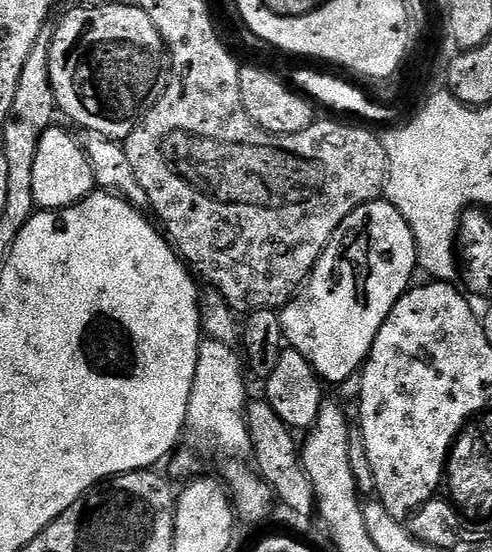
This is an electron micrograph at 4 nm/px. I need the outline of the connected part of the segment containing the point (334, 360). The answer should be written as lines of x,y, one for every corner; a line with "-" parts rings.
384,198
359,206
359,210
343,218
339,230
335,230
331,242
327,242
319,262
315,262
312,274
293,301
280,309
285,344
303,354
326,385
339,385
369,359
375,334
379,334
383,322
392,314
397,299
409,291
414,283
413,271
416,273
418,268
415,238
403,214

